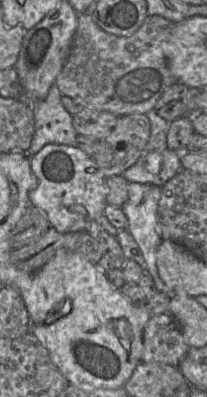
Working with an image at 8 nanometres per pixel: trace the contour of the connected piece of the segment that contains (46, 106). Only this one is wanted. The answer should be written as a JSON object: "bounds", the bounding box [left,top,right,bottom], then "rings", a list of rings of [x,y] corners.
{"bounds":[27,83,78,156],"rings":[[[54,83],[45,99],[31,103],[35,126],[27,151],[29,156],[35,155],[47,144],[76,145],[78,134],[73,126],[73,116],[64,108],[61,97]]]}

